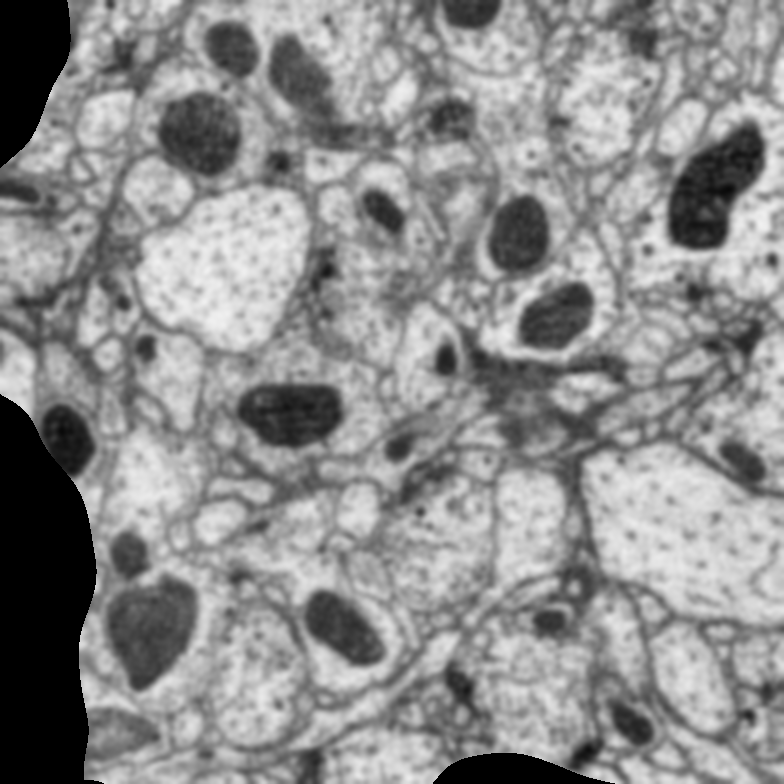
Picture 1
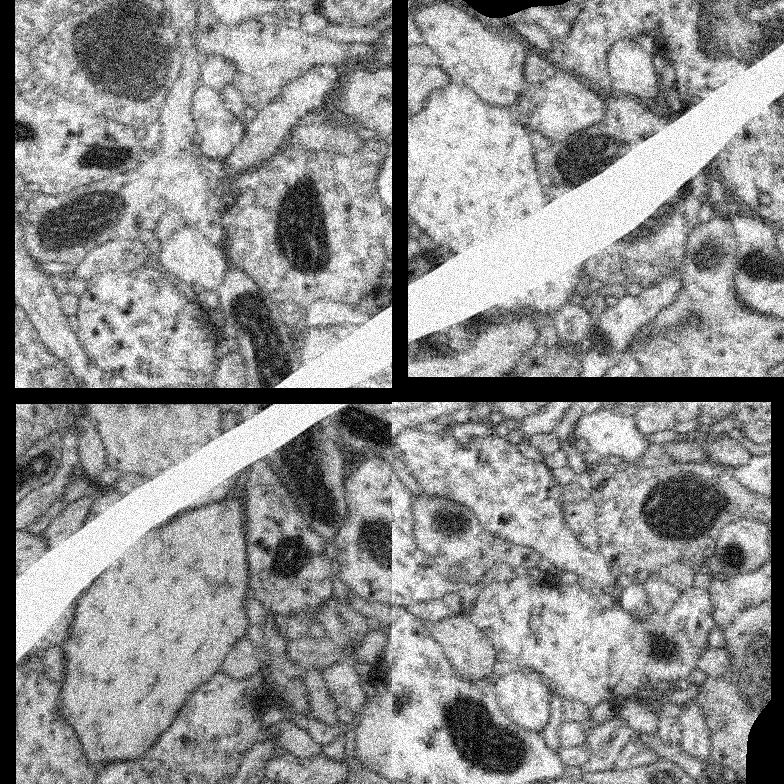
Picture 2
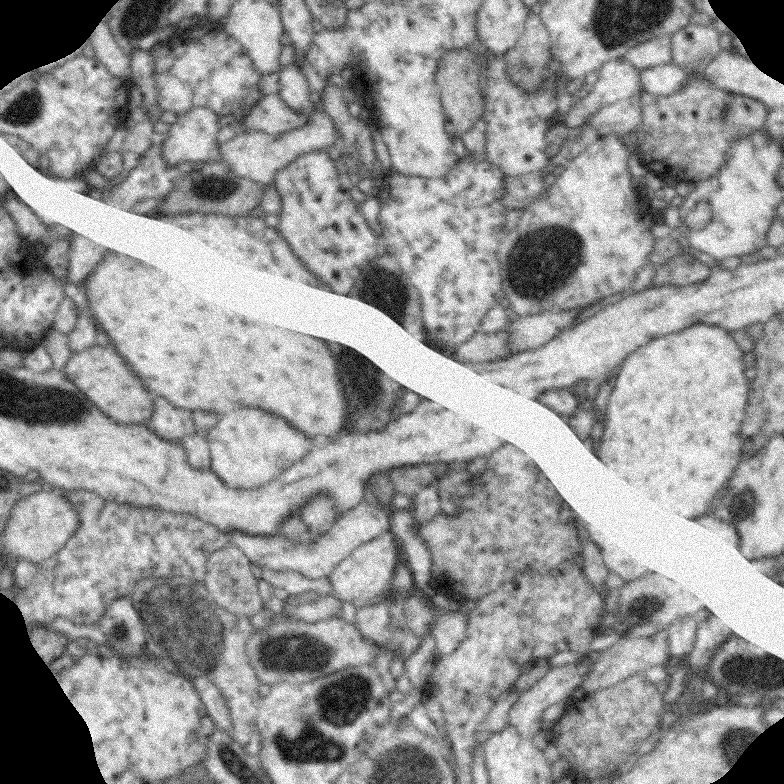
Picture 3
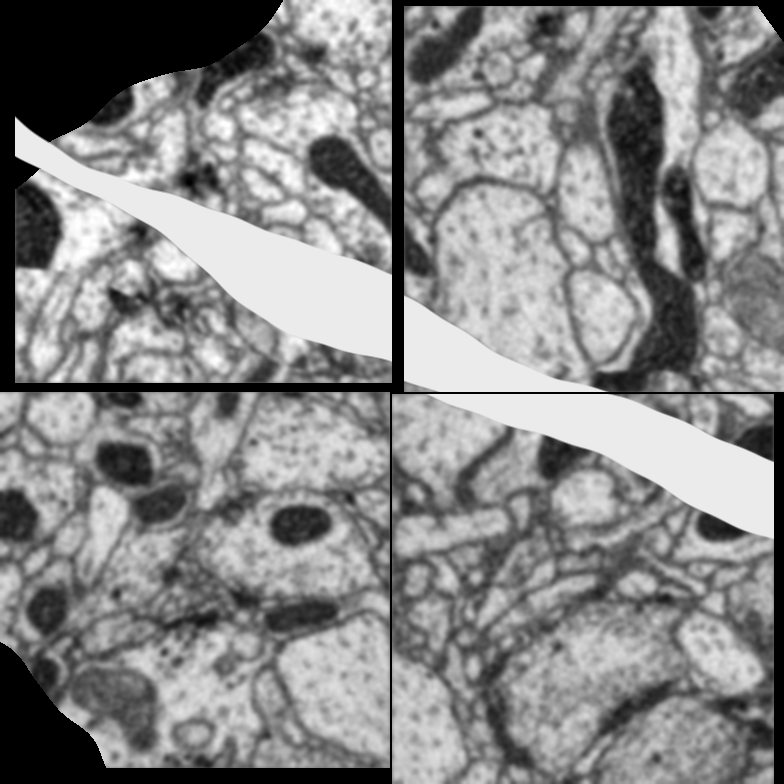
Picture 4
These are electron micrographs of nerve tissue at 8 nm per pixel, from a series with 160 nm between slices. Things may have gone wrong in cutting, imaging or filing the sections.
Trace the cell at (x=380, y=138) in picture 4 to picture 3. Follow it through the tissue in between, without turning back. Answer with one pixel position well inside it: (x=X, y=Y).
(x=260, y=157)

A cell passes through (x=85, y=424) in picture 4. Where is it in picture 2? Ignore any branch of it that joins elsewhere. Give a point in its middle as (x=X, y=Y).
(x=523, y=696)

